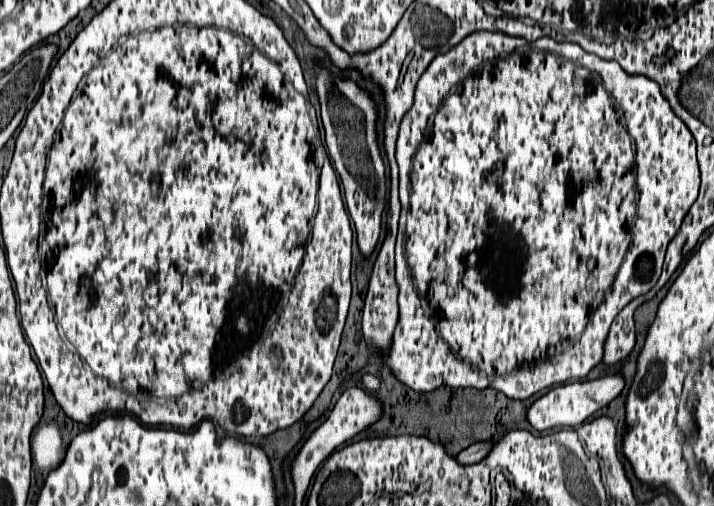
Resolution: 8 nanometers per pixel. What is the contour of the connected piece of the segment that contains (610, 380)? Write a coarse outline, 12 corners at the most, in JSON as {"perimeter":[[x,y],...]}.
{"perimeter":[[623,375],[559,385],[527,411],[533,429],[575,427],[625,389]]}

